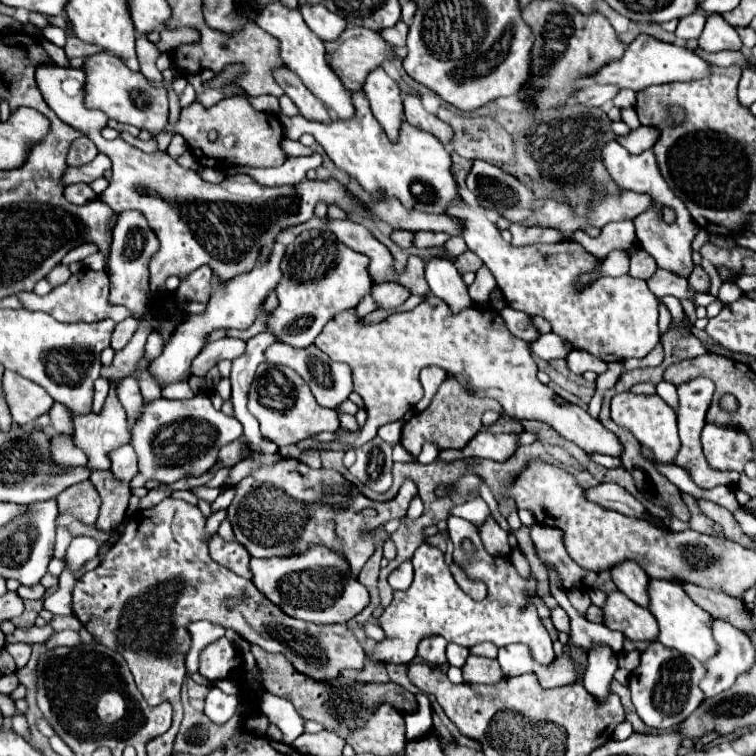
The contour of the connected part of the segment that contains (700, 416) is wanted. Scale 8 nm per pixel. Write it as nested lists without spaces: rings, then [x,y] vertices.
[[[693,379],[689,383],[681,383],[677,385],[677,397],[679,397],[679,409],[677,409],[677,427],[679,427],[679,439],[681,439],[681,447],[679,447],[679,453],[675,457],[675,465],[677,467],[683,467],[689,471],[693,483],[701,489],[713,489],[717,485],[723,485],[723,487],[729,487],[729,489],[735,489],[737,487],[737,481],[739,481],[739,473],[737,471],[719,471],[719,469],[713,469],[707,461],[705,461],[705,455],[703,455],[703,449],[701,449],[701,429],[705,425],[705,413],[711,405],[711,399],[713,399],[713,391],[715,391],[715,385],[713,381],[709,379]]]

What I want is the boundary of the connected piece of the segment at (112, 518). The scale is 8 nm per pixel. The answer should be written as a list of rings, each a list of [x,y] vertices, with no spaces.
[[[93,471],[89,479],[103,499],[95,525],[101,531],[113,531],[125,517],[129,497],[131,497],[129,485],[117,481],[111,471]]]

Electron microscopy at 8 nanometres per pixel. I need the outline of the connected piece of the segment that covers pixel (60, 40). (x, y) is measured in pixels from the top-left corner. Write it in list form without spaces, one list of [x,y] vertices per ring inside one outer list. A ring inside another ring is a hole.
[[[53,25],[45,27],[45,29],[43,29],[43,37],[45,37],[47,41],[55,43],[57,47],[65,47],[65,33],[63,33],[63,29],[59,29],[59,27],[53,27]]]

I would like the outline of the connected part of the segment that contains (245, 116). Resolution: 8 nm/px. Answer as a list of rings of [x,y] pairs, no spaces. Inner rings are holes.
[[[231,97],[223,99],[217,105],[205,109],[197,101],[181,111],[181,117],[175,125],[167,123],[163,131],[175,131],[181,133],[191,147],[193,155],[201,165],[209,165],[211,161],[221,165],[253,165],[253,167],[275,167],[287,161],[287,153],[281,147],[283,130],[279,118],[269,117],[265,113],[255,111],[247,99],[243,97]],[[215,129],[219,133],[217,141],[211,143],[207,139],[207,133]]]

